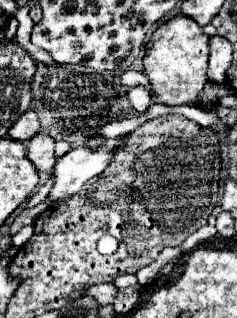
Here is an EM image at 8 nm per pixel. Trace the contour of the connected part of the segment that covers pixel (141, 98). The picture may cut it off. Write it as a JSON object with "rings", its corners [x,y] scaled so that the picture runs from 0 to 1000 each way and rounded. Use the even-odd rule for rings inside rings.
{"rings":[[[574,270],[574,277],[557,277],[557,283],[540,289],[540,314],[549,314],[549,327],[557,327],[557,340],[565,340],[574,352],[616,352],[624,333],[641,327],[633,289],[624,289],[616,277],[591,277],[591,270]]]}

